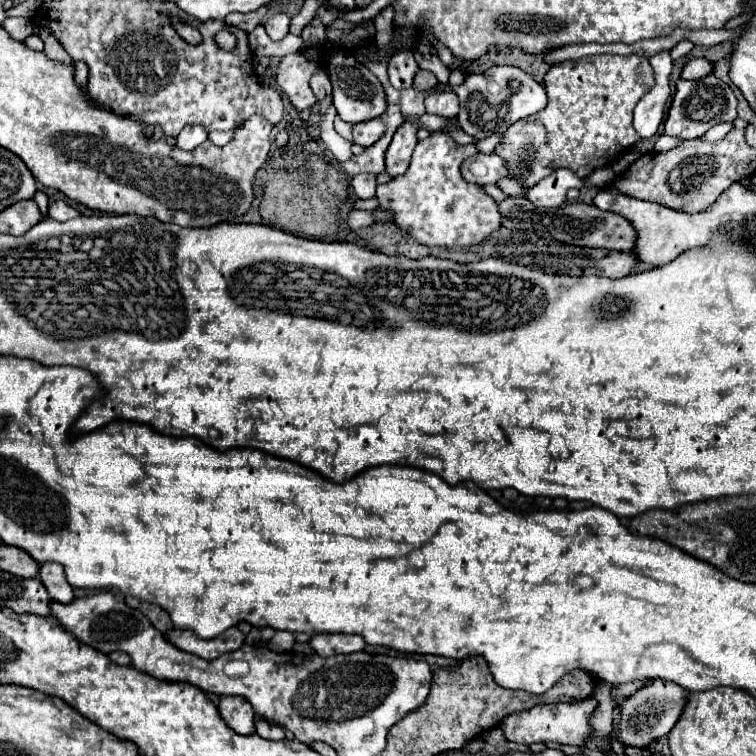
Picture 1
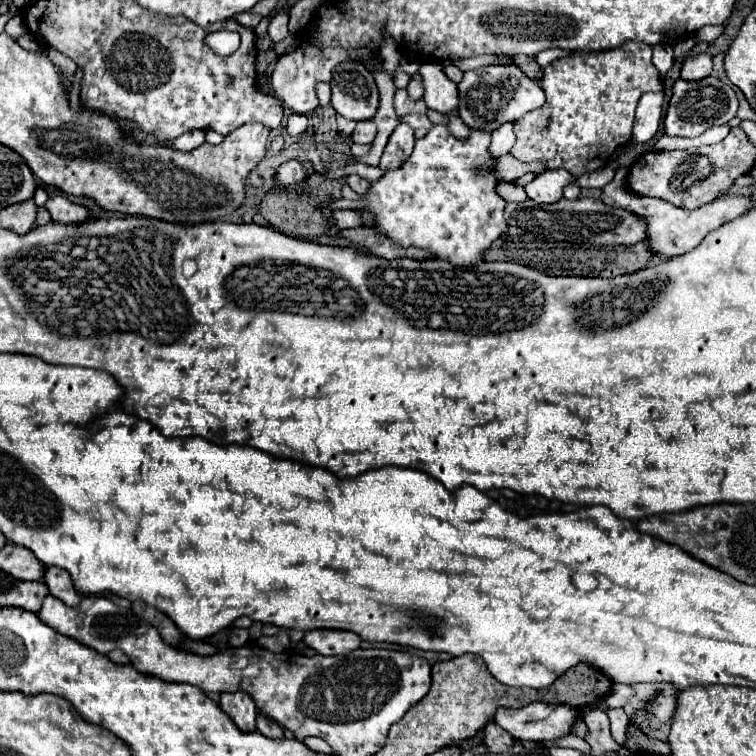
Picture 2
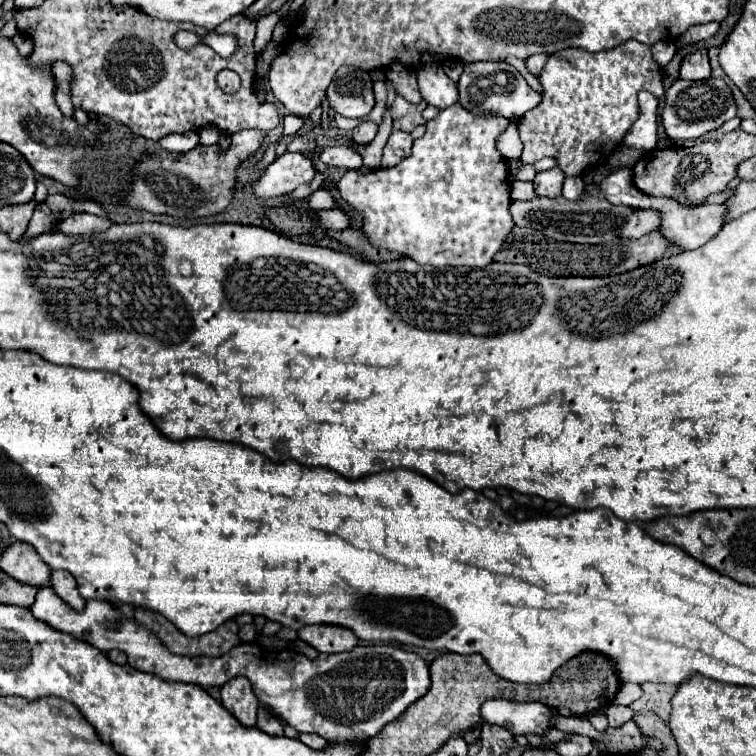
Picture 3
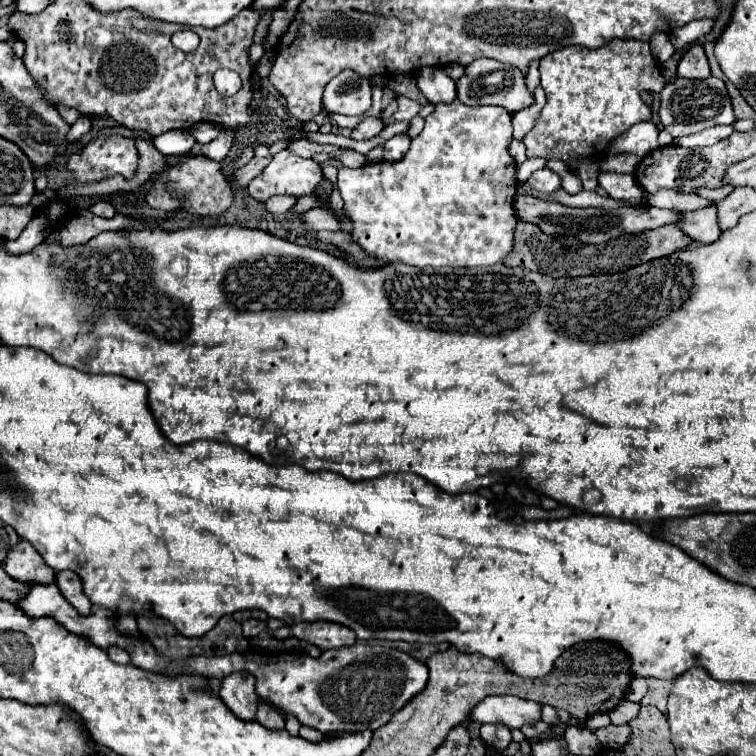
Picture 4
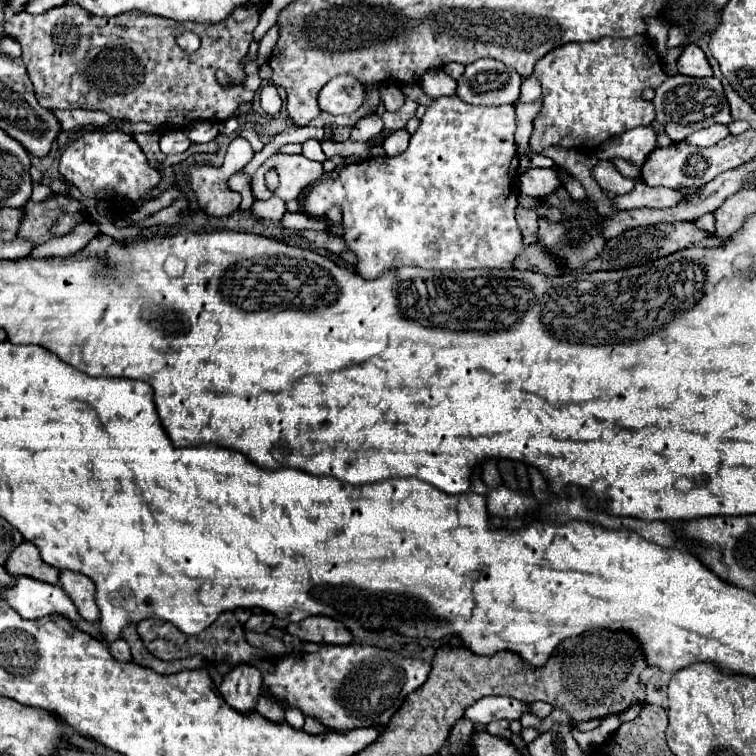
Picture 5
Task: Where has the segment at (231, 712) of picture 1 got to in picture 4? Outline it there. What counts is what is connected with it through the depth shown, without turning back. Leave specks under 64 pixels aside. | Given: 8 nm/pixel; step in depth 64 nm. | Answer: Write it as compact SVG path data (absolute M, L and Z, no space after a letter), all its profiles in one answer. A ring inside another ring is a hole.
M236 672L222 680L220 698L242 720L256 718L256 706L258 706L260 698L256 696L254 680L256 680L256 676L250 676L246 672Z

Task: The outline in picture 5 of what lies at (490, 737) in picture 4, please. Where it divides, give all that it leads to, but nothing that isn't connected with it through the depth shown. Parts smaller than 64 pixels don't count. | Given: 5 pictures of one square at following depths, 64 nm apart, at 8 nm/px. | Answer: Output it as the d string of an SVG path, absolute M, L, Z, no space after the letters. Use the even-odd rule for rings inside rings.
M496 720L496 722L490 722L486 726L486 732L492 732L494 736L504 736L504 738L510 738L512 732L510 732L510 722L508 720Z

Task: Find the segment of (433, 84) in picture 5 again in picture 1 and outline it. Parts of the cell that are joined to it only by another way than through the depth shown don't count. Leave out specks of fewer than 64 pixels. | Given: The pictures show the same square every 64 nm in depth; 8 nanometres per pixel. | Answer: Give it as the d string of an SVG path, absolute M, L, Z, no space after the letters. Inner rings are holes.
M432 90L426 96L426 112L444 118L454 118L458 114L458 96L452 90Z

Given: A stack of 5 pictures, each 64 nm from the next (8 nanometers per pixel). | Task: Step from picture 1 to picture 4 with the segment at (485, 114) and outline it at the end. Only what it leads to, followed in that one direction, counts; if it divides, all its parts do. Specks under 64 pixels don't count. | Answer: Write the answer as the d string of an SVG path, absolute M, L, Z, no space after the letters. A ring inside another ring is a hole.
M478 58L472 64L468 64L464 76L456 82L456 88L458 88L458 100L468 106L486 106L486 104L504 106L510 110L510 114L534 102L534 96L526 90L524 74L514 66L492 58Z

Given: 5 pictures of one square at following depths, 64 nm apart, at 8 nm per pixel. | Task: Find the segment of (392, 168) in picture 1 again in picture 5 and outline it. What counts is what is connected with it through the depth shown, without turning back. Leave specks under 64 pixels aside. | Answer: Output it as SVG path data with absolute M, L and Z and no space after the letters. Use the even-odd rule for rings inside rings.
M400 128L400 130L392 132L392 134L382 142L382 148L384 148L384 152L386 152L388 156L396 156L396 154L400 154L400 152L404 152L404 150L408 148L408 140L410 140L410 134L408 134L404 128Z

